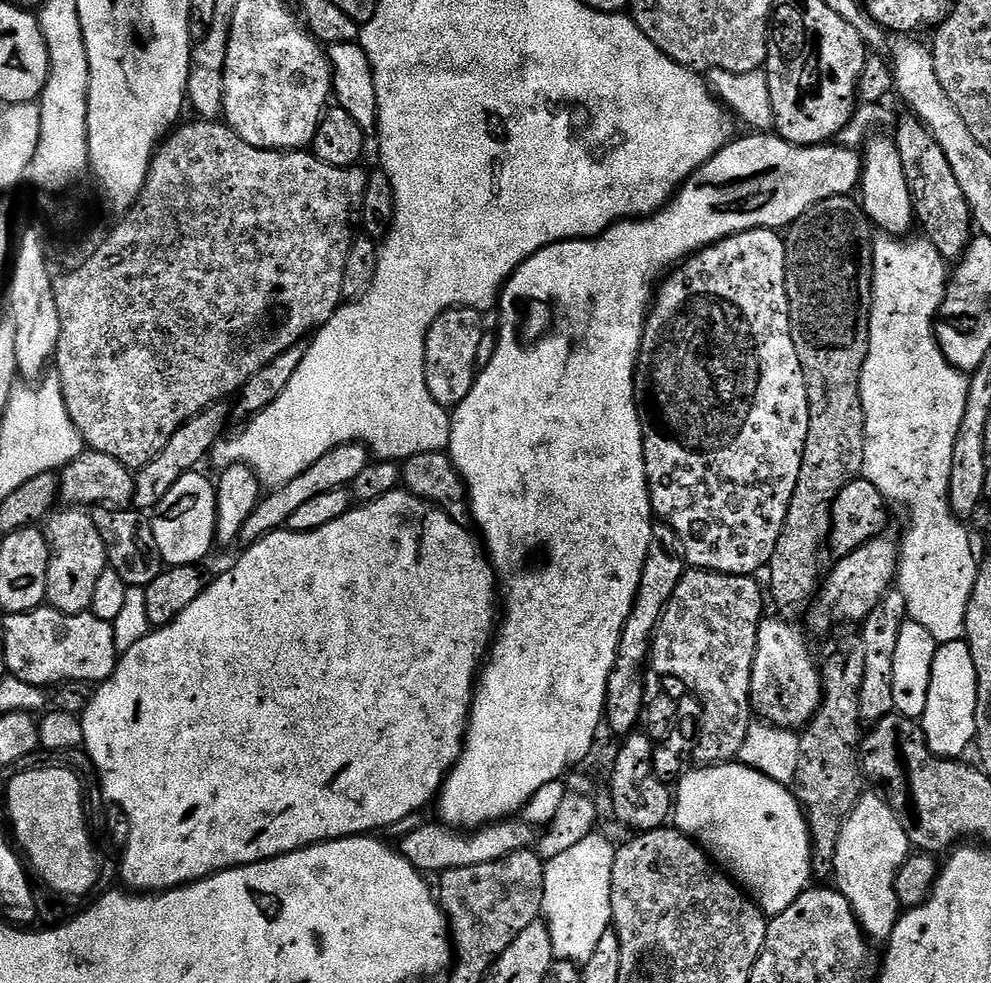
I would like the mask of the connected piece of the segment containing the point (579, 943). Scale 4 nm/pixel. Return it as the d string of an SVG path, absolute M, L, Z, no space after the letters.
M591 834L575 843L570 850L563 851L544 866L542 916L550 930L552 955L556 960L569 960L577 966L587 964L602 934L612 928L610 882L614 874L617 845L607 835L598 835Z

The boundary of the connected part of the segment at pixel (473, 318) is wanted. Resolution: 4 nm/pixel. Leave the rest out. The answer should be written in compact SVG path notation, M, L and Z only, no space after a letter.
M450 308L435 320L428 331L424 351L426 386L432 397L446 410L461 404L476 381L478 344L486 333L483 327L480 328L480 320L481 313L474 308Z

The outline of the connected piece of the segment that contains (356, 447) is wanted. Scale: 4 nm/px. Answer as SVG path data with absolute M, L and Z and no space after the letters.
M359 442L339 444L338 447L331 448L329 452L322 454L322 458L318 458L318 462L314 462L305 472L298 474L298 478L271 489L260 500L253 513L247 518L245 525L242 526L239 543L251 546L271 532L281 531L287 525L290 514L295 514L305 502L318 498L318 494L330 494L330 490L348 488L354 482L354 478L358 478L358 474L362 474L362 470L366 470L369 463L369 449Z

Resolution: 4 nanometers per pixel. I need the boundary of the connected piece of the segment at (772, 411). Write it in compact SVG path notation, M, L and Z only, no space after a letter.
M755 228L727 236L717 244L701 248L659 281L648 319L644 321L640 355L636 358L636 409L640 411L652 510L657 521L670 524L678 534L680 545L684 547L685 561L696 570L735 576L756 576L759 568L767 569L771 565L782 526L786 522L794 486L798 486L798 470L802 470L802 454L810 430L806 378L794 350L792 320L788 316L786 250L784 236L779 231Z

